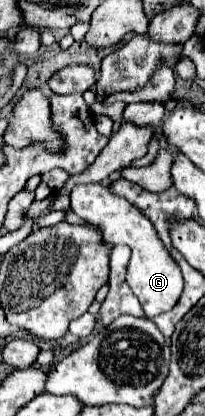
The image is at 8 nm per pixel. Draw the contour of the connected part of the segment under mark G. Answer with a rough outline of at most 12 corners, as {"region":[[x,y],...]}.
{"region":[[100,183],[70,207],[132,249],[126,281],[144,313],[170,311],[182,273],[154,225]]}

